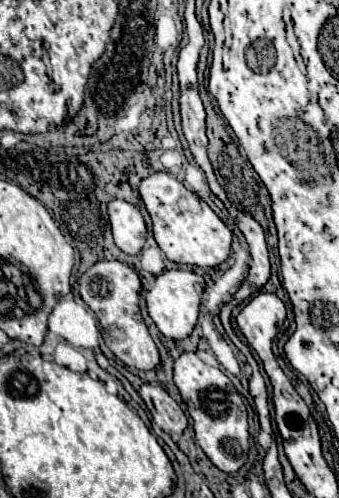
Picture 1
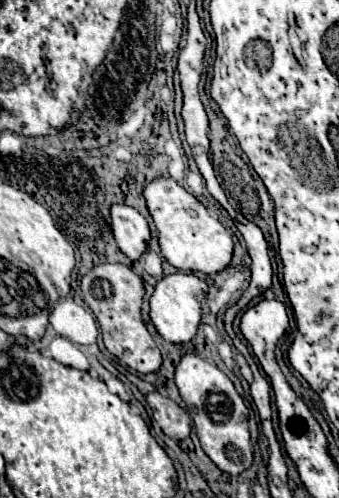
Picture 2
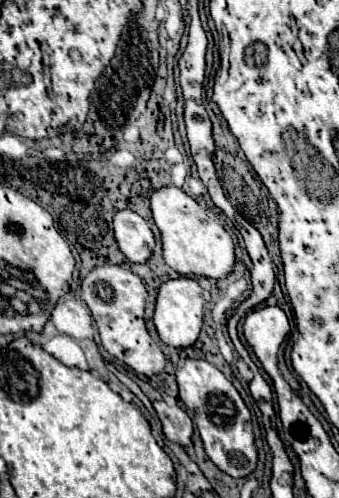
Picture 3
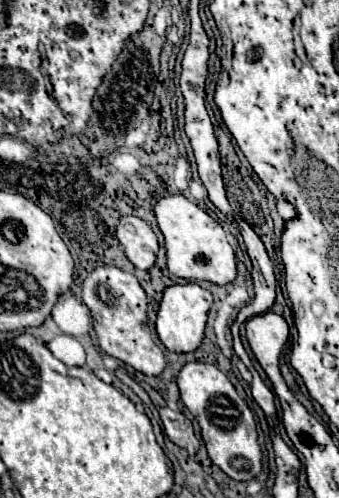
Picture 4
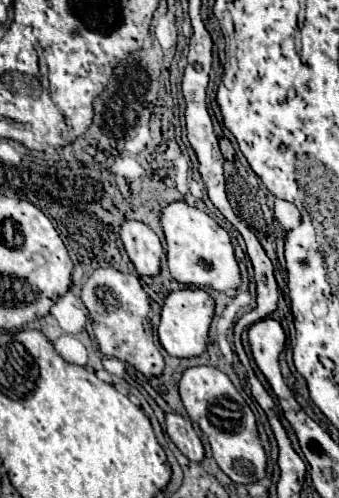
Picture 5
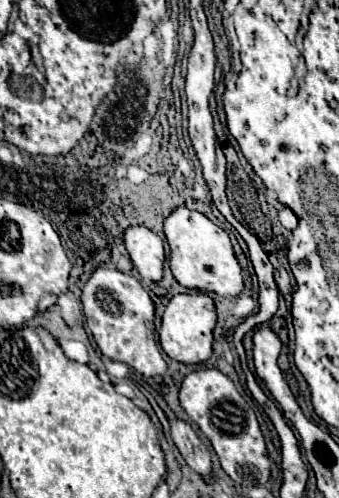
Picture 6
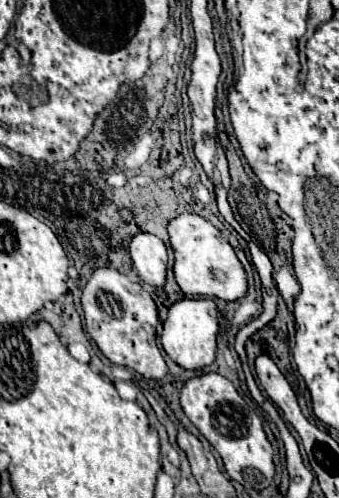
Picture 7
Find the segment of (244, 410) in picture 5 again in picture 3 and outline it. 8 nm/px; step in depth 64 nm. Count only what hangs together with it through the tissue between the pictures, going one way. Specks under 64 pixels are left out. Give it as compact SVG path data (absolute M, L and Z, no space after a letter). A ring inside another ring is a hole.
M186 358L182 362L182 366L176 370L176 380L180 388L180 400L194 414L194 424L198 426L210 460L232 478L248 476L256 468L258 452L252 434L252 414L234 384L214 364L194 358Z

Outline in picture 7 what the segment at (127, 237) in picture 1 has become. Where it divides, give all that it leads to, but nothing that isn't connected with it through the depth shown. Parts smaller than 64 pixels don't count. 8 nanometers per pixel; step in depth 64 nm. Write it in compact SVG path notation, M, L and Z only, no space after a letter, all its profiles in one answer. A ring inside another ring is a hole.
M138 232L136 236L132 236L130 256L142 282L150 286L158 286L158 288L164 286L168 252L164 242L158 236L150 232Z

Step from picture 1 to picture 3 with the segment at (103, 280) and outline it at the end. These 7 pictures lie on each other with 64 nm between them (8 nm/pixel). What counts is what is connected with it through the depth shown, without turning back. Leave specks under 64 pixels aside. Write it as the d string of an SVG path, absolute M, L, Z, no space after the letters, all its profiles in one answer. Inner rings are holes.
M116 264L98 266L82 280L82 298L88 304L94 320L96 320L96 326L100 330L100 340L102 340L102 346L106 348L106 352L112 354L114 358L122 360L134 372L152 376L152 374L160 374L164 370L166 360L164 360L164 354L158 348L158 344L150 338L144 318L142 318L146 296L148 296L148 292L144 288L142 278Z

